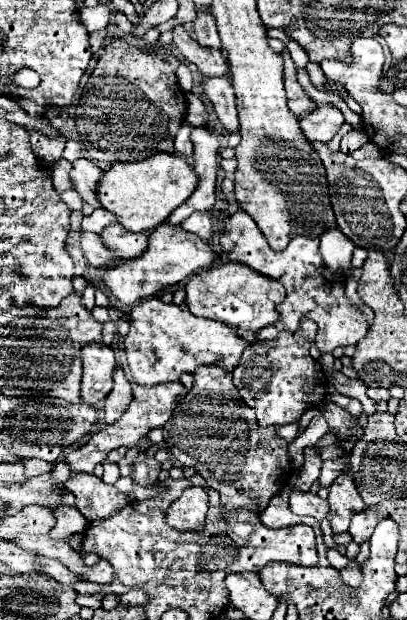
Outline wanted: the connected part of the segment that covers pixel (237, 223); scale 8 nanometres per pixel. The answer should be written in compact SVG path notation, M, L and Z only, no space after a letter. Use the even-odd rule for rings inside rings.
M241 208L227 220L225 234L221 236L221 246L229 254L231 260L251 266L253 270L277 278L283 282L287 290L285 302L277 306L277 312L281 314L279 320L271 326L265 326L261 332L257 332L257 340L273 340L281 330L297 330L299 322L303 318L311 318L318 326L315 343L321 354L333 352L337 346L349 346L357 344L369 330L363 314L357 310L355 304L351 304L345 298L345 282L331 276L327 266L323 264L323 258L319 254L319 240L307 238L307 236L295 236L289 246L281 252L275 252L261 230L257 228L255 220L243 212Z

